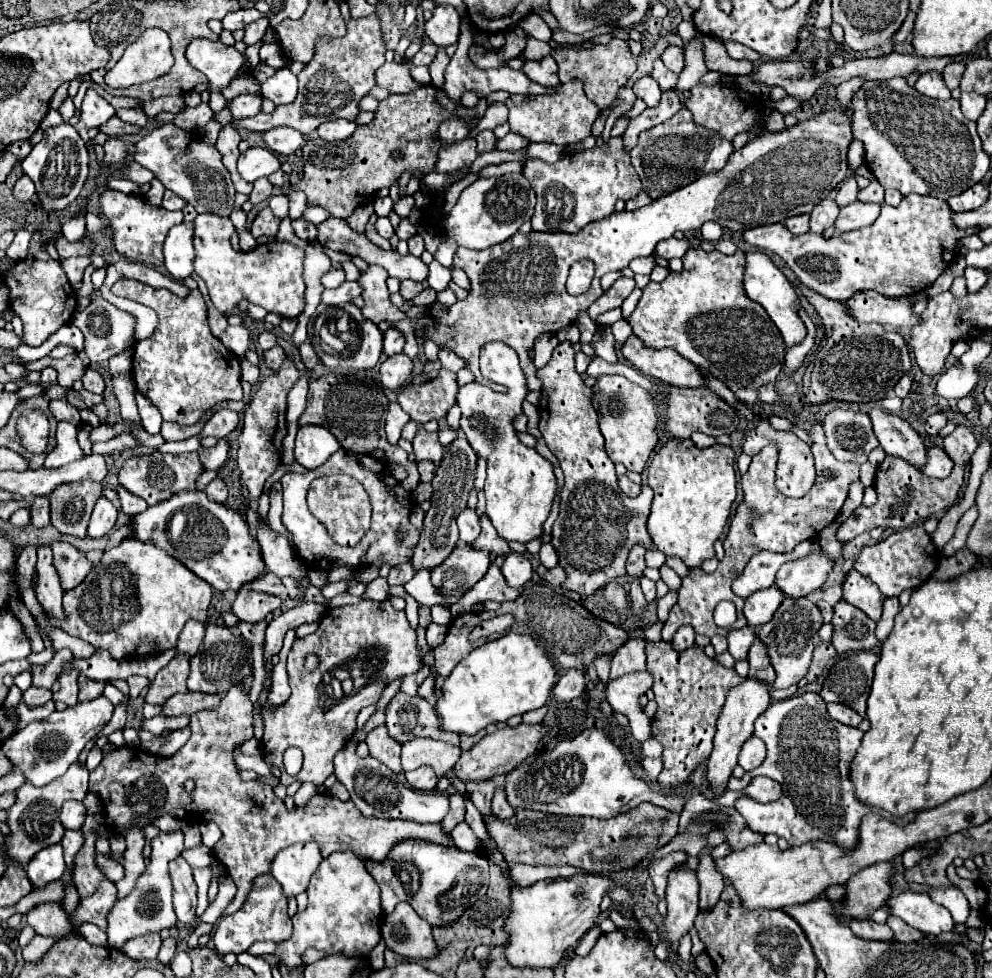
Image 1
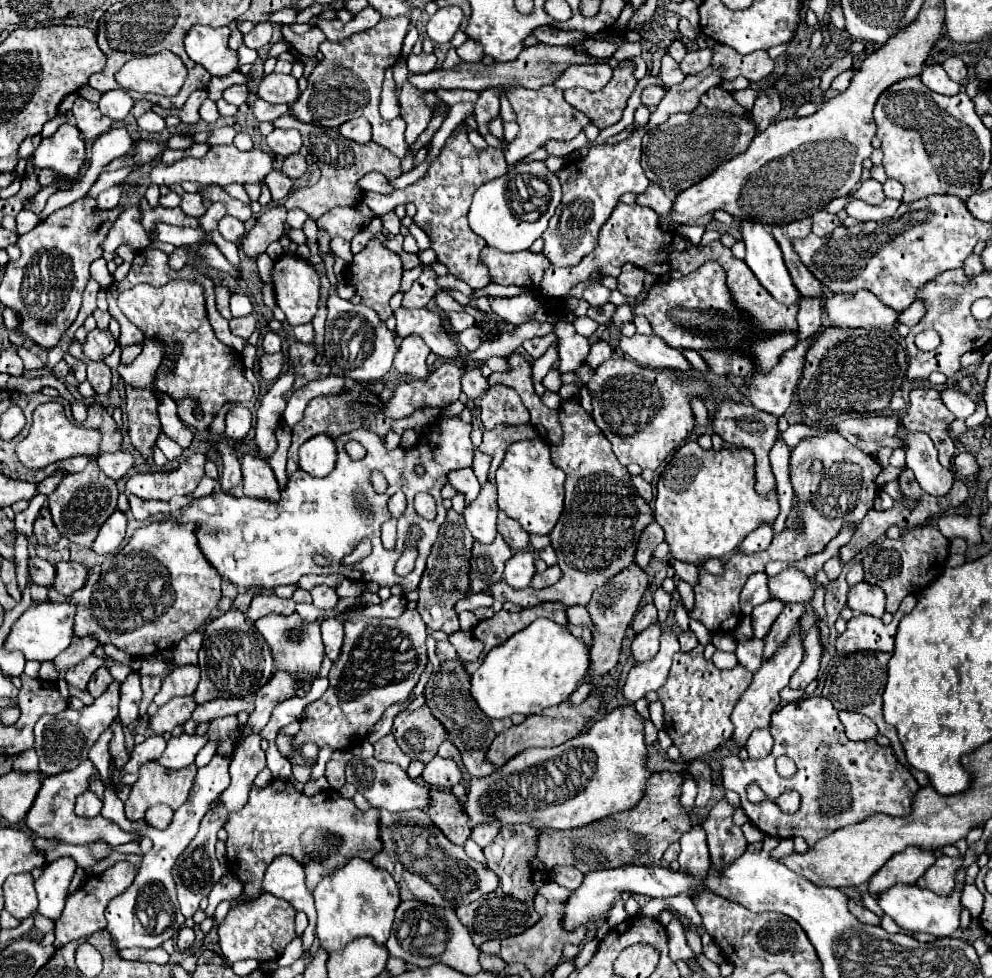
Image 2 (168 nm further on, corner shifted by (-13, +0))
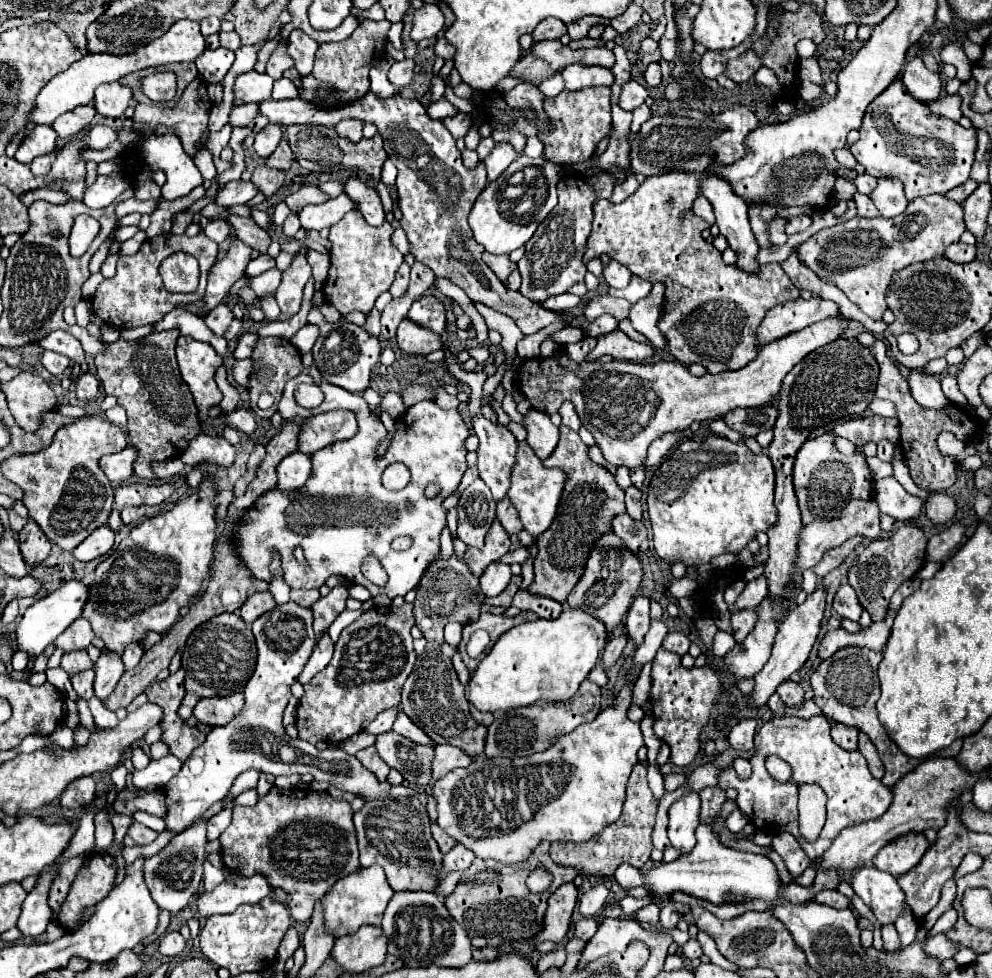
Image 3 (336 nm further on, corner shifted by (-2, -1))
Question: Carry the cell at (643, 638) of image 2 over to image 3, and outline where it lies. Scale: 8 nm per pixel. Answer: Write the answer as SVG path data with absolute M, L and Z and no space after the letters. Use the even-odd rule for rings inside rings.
M636 596L626 614L626 628L628 636L634 640L636 646L644 640L644 634L650 628L650 600L646 596Z

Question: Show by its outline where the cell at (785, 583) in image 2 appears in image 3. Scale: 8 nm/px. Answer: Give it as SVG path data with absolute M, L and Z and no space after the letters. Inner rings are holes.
M760 576L760 578L756 578L756 580L752 580L752 582L746 584L746 588L742 590L742 594L736 598L734 608L736 610L744 610L744 608L754 610L762 602L762 598L766 594L768 594L768 582L766 582L764 576Z

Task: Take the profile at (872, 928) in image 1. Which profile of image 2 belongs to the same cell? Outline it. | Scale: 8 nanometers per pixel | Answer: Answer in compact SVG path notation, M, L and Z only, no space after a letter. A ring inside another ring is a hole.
M849 901L849 911L861 921L861 923L869 923L869 925L881 925L881 917L875 915L873 911L865 909L863 905L859 905L857 901Z

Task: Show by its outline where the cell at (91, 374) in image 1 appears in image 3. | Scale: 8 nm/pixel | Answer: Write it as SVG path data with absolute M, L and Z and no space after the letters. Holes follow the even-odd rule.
M80 374L80 380L76 382L76 396L78 400L92 400L100 392L100 382L94 374Z

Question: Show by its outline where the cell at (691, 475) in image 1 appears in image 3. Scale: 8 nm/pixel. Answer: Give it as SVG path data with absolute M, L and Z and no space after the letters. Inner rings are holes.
M708 436L706 440L702 442L696 442L696 440L684 440L682 444L678 444L664 460L662 464L658 466L658 470L654 472L654 476L650 478L650 486L648 486L648 514L650 514L650 522L652 522L652 544L654 544L654 550L656 554L666 560L668 564L674 564L678 560L682 560L686 566L700 566L700 564L710 564L712 558L720 556L720 554L738 554L740 550L744 550L748 546L750 540L756 538L758 532L766 532L770 526L776 524L778 520L778 510L774 506L774 466L772 466L772 460L768 458L766 452L762 454L754 454L744 442L730 442L728 438L722 438L722 436Z

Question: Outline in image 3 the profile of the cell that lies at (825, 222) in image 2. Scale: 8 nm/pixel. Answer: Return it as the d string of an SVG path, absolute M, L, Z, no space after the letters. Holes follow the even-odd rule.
M790 216L788 222L786 222L784 232L790 236L790 234L796 234L796 232L806 230L810 224L812 224L812 220L808 216Z

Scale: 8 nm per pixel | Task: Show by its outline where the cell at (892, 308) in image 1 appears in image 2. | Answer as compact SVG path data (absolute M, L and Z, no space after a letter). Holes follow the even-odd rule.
M861 289L853 295L837 293L827 297L825 309L827 323L837 327L897 327L901 315L867 289Z

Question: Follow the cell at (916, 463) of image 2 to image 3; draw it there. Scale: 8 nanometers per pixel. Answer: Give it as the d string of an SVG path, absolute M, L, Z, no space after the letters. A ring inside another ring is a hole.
M930 492L928 494L928 500L924 504L924 512L928 516L928 520L934 524L934 526L940 526L940 524L946 524L954 518L956 514L956 502L944 494L936 494L936 492Z

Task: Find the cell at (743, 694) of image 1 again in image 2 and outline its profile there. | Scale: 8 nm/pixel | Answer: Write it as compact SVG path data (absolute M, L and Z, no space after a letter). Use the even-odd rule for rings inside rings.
M793 633L785 647L779 649L769 661L763 661L761 669L753 675L753 681L751 685L747 687L747 691L741 695L741 699L737 701L733 713L731 713L731 723L735 725L735 731L733 731L733 739L737 743L737 747L745 747L745 741L747 737L751 735L751 731L755 729L767 729L769 727L769 721L771 721L771 713L777 709L779 705L779 691L783 687L787 687L791 675L795 673L795 669L799 667L801 659L803 659L803 645L801 645L801 637L797 633Z

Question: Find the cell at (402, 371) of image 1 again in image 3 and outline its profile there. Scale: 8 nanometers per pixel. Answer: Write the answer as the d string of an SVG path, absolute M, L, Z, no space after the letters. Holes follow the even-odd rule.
M404 318L398 326L396 336L398 348L406 354L430 354L434 350L440 350L440 338L426 326L420 326L408 318Z

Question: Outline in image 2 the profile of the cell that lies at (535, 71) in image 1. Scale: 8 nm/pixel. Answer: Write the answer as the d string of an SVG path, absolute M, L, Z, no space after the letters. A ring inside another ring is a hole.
M601 63L601 65L571 65L555 79L553 85L561 91L573 89L573 87L583 87L587 91L599 91L609 83L611 73L613 73L613 69L607 63Z

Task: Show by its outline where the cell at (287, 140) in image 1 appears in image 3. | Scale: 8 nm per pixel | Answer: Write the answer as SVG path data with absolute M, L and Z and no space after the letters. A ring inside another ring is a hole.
M272 124L266 126L262 132L258 132L256 138L254 138L254 150L256 150L256 154L260 158L268 158L276 150L282 134L284 134L282 126L272 126Z

